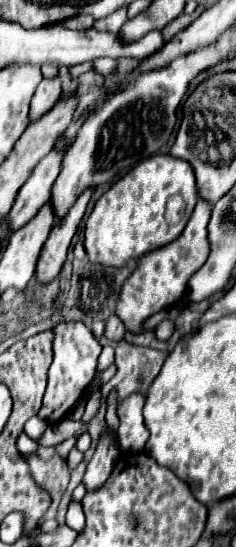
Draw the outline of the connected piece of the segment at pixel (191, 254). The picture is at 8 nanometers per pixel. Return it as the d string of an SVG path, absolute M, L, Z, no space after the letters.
M199 198L181 236L175 242L163 246L161 250L149 252L139 258L137 268L131 272L131 276L121 286L121 296L119 296L119 302L115 308L115 314L121 318L121 322L125 324L125 328L129 332L141 334L143 322L149 316L153 316L161 310L169 310L177 300L181 300L185 296L189 278L205 264L205 260L209 256L209 240L207 240L209 216L211 216L211 204Z

